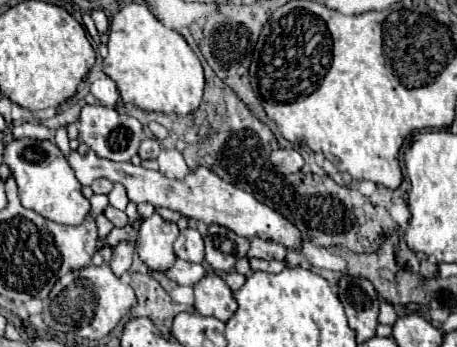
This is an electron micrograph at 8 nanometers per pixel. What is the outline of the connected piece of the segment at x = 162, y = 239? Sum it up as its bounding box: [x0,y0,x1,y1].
[136,213,178,271]

